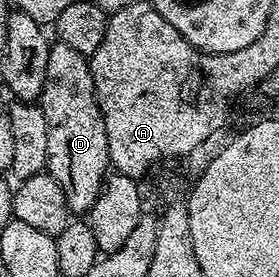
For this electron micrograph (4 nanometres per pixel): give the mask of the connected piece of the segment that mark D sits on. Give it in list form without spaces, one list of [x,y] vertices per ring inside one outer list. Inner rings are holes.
[[[59,41],[52,43],[50,58],[46,61],[46,81],[39,97],[42,113],[46,113],[46,125],[50,129],[47,174],[62,185],[66,193],[69,212],[87,213],[98,201],[104,180],[110,171],[106,121],[102,121],[100,106],[96,100],[94,77],[88,68],[88,59]]]

